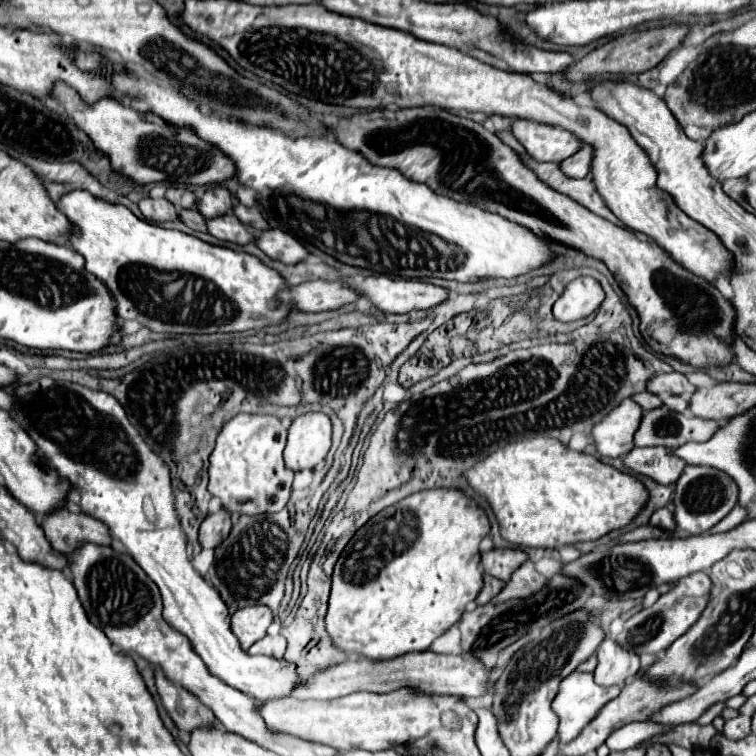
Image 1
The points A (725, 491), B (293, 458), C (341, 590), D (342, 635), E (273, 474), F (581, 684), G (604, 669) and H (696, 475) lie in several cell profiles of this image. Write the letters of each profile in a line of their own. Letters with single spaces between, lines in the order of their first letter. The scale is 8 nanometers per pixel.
A H
B
C D
E
F
G

